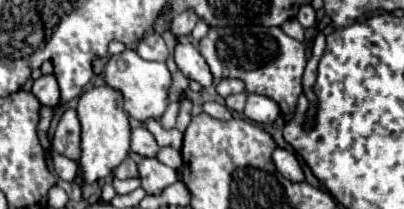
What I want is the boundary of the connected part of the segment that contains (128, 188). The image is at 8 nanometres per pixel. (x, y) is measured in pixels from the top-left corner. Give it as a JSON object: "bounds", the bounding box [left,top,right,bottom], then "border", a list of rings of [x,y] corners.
{"bounds":[114,179,140,193],"border":[[[114,179],[116,193],[132,193],[134,189],[138,189],[138,185],[140,185],[140,179],[124,179],[124,181]]]}

